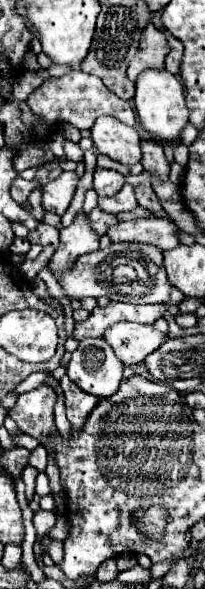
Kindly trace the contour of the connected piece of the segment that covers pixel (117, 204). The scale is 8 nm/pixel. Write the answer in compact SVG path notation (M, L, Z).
M125 183L125 187L107 199L99 199L99 207L103 211L111 211L111 213L123 213L123 211L133 211L137 207L137 197L135 197L135 189L133 185Z

